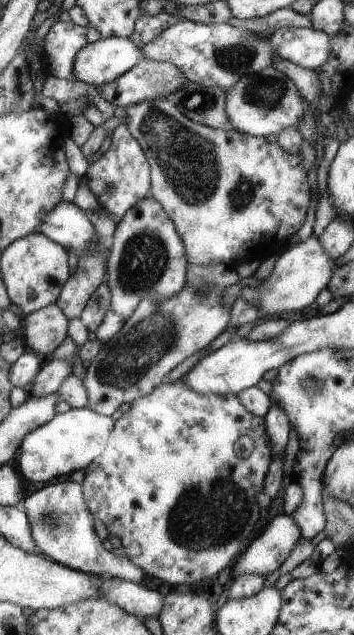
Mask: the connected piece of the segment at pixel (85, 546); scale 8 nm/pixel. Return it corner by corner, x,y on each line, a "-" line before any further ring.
70,478
47,484
27,496
18,507
25,512
35,540
35,548
44,557
86,574
121,578
133,583
141,584
147,575
147,572
135,566
135,562
131,562
127,556
115,556
105,550
104,542
95,534
95,516
88,510
81,484
73,482

